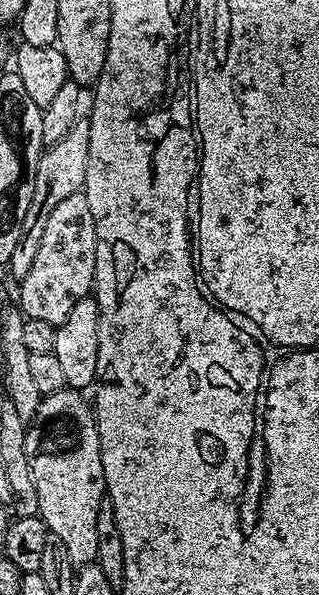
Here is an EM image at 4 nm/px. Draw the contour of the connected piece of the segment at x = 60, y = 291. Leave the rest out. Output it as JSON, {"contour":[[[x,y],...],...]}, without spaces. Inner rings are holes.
{"contour":[[[81,191],[62,199],[46,219],[46,232],[38,247],[34,267],[26,279],[18,282],[20,302],[18,308],[27,319],[43,319],[51,325],[66,323],[74,303],[93,292],[96,284],[96,228],[90,202]]]}

